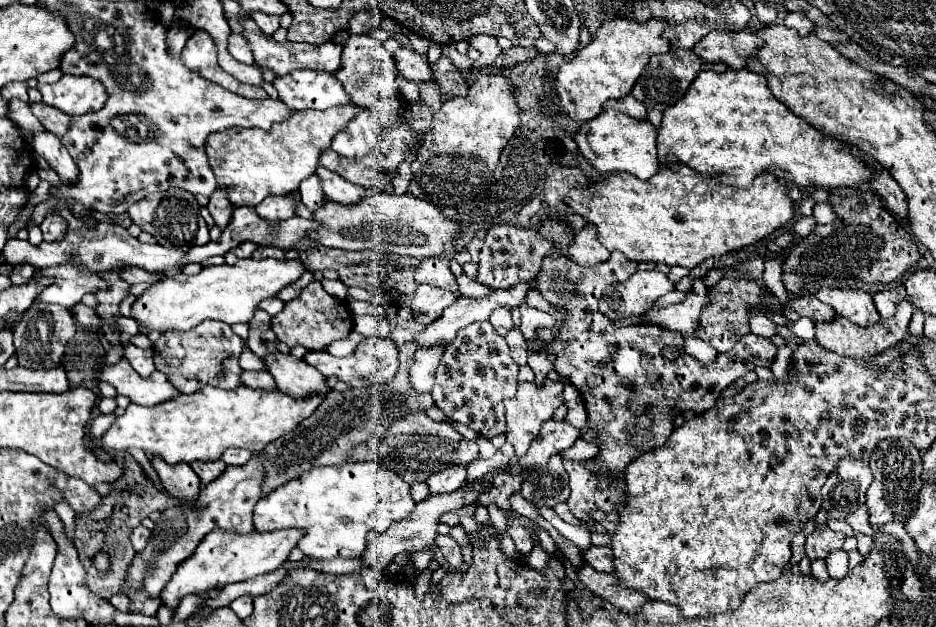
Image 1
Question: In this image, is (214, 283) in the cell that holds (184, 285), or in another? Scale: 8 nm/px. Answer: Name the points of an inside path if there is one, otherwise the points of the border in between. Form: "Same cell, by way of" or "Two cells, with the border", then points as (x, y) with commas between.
Same cell, by way of (200, 291)

